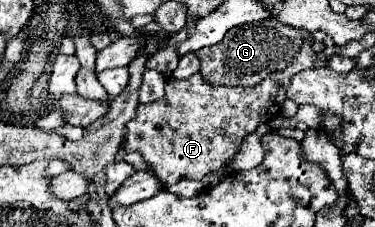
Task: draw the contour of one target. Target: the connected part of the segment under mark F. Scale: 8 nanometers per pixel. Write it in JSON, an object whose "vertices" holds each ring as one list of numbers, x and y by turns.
{"vertices":[[305,38,299,56,285,70,269,74,265,82,253,88,211,86,201,78,201,74,193,74,187,80,169,78,165,96,157,102,141,104,137,108,137,116,127,124,125,150,139,152,167,186,177,184,179,178,201,180,205,174,219,170,231,156,235,156,241,142,253,134,259,124,269,122,277,112,281,112,291,78,301,70,313,68,317,58,313,42]]}

